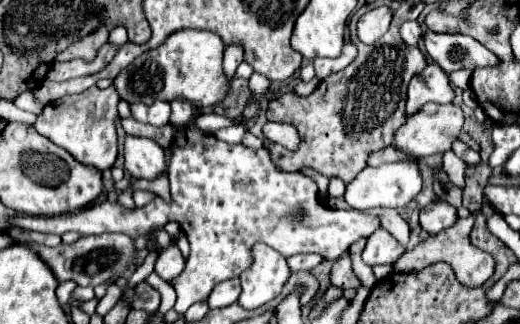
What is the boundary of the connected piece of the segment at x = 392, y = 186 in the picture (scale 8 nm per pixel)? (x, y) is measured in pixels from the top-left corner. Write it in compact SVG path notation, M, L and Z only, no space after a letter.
M388 163L382 167L362 169L350 181L350 185L346 185L344 201L356 211L366 211L372 207L398 209L398 207L406 207L420 193L420 189L422 189L422 177L420 177L418 165L414 165L414 163Z

